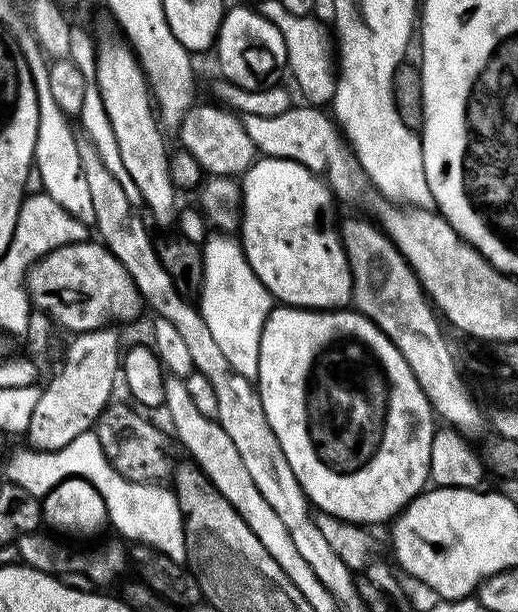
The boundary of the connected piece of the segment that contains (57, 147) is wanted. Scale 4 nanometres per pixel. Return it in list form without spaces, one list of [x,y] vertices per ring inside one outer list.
[[[32,71],[32,86],[36,86],[36,106],[38,107],[38,125],[36,126],[36,146],[34,147],[34,166],[36,180],[42,183],[41,191],[60,202],[72,218],[87,226],[96,225],[96,206],[92,202],[92,190],[88,190],[88,178],[80,162],[78,136],[70,129],[71,119],[63,114],[52,99],[52,90],[48,87],[48,71]]]

